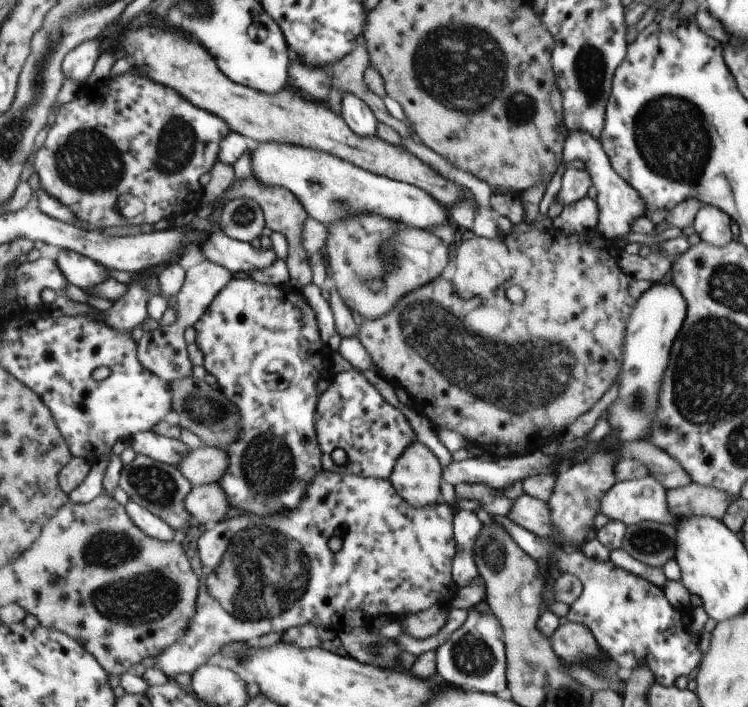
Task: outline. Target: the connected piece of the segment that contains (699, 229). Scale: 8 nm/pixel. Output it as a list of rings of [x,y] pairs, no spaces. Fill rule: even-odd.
[[[704,205],[696,212],[693,226],[702,241],[721,247],[732,242],[731,221],[732,217],[721,208]]]

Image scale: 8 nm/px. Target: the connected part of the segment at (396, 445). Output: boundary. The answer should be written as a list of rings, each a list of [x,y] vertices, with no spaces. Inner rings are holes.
[[[356,368],[332,375],[330,386],[318,396],[317,414],[314,418],[322,468],[336,474],[388,479],[402,452],[416,440],[406,416],[398,408],[390,406]],[[336,448],[342,448],[346,452],[344,465],[336,465],[330,455]]]

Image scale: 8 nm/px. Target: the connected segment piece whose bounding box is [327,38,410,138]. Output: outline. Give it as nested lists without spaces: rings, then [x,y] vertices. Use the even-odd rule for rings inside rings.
[[[360,39],[358,46],[354,48],[344,59],[338,60],[332,67],[332,82],[329,85],[328,101],[329,108],[337,114],[341,114],[340,102],[343,94],[350,92],[360,97],[360,100],[372,109],[374,116],[379,122],[391,126],[402,138],[410,138],[408,126],[399,119],[392,117],[382,98],[374,94],[364,82],[364,71],[369,67],[369,54],[364,39]]]

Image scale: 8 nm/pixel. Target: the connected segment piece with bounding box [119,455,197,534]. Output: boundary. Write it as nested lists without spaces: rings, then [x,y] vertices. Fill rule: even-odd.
[[[137,455],[121,472],[120,486],[130,494],[131,498],[142,506],[149,508],[156,516],[166,520],[174,530],[188,534],[196,525],[194,514],[190,514],[186,500],[194,490],[192,480],[182,472],[179,466],[172,466],[148,455]]]

